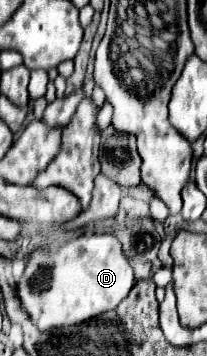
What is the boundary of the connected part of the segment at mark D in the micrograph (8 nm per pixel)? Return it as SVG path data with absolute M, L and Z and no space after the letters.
M85 233L77 239L67 241L59 249L47 249L47 247L37 247L35 251L29 253L25 271L21 275L21 281L17 285L17 295L21 299L21 307L29 313L33 323L41 329L55 329L55 327L69 327L77 325L81 321L87 321L91 317L97 317L105 311L115 309L129 293L129 289L135 285L135 275L127 259L123 257L121 245L115 235L111 233Z

